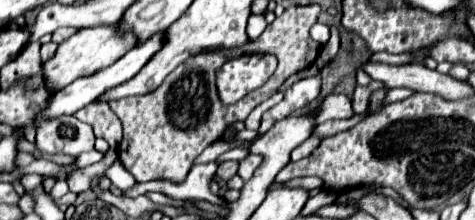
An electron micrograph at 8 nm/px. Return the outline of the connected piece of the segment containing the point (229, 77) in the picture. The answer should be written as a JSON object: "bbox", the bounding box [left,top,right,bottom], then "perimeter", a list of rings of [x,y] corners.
{"bbox":[216,54,276,104],"perimeter":[[[248,54],[226,62],[216,72],[220,102],[234,104],[248,92],[260,88],[274,74],[276,64],[276,58],[270,54]]]}

